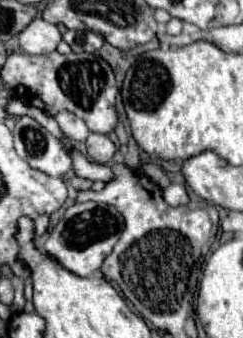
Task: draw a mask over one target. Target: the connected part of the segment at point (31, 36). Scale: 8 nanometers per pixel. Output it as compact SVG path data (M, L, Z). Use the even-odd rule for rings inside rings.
M35 19L29 23L29 27L19 35L21 49L29 55L47 55L57 49L61 41L61 33L57 25L45 21L45 19Z

